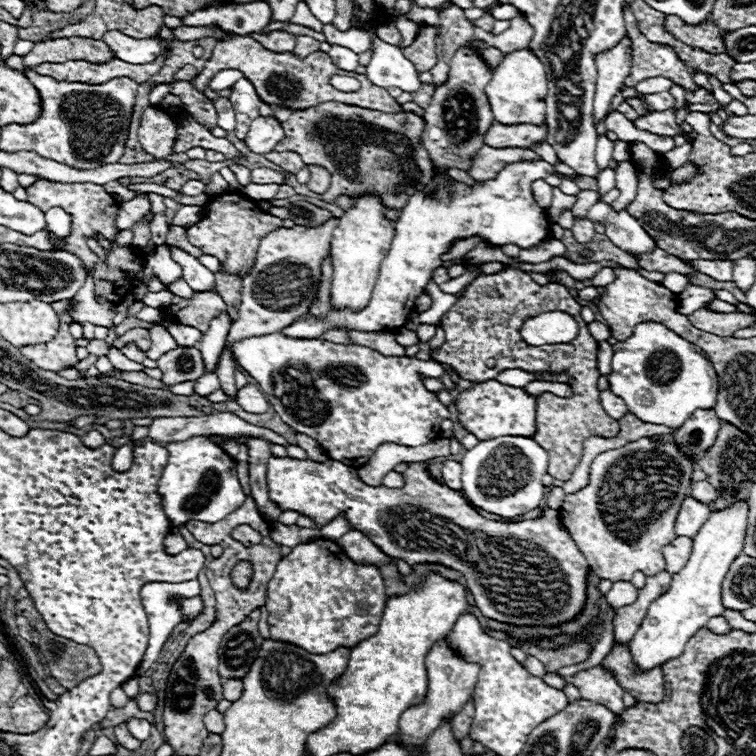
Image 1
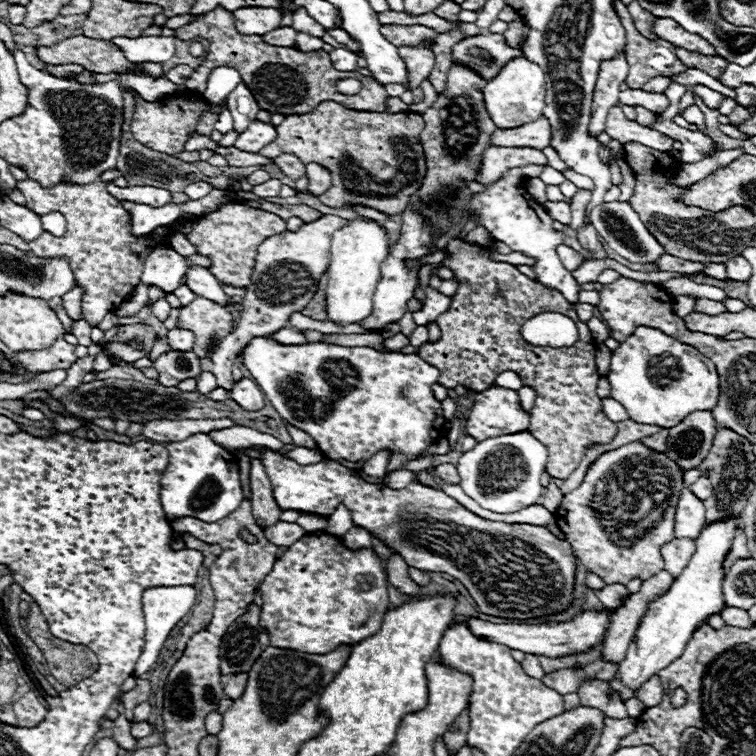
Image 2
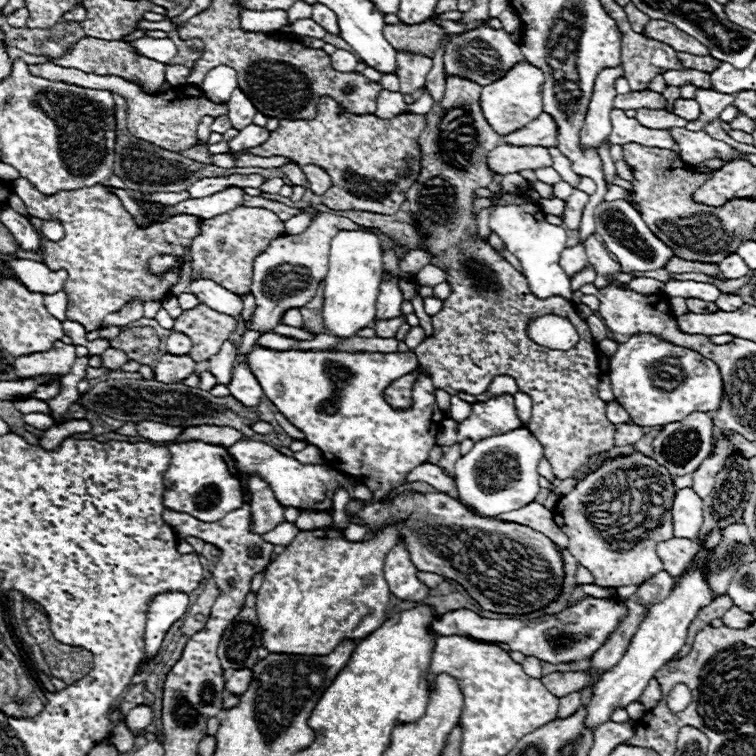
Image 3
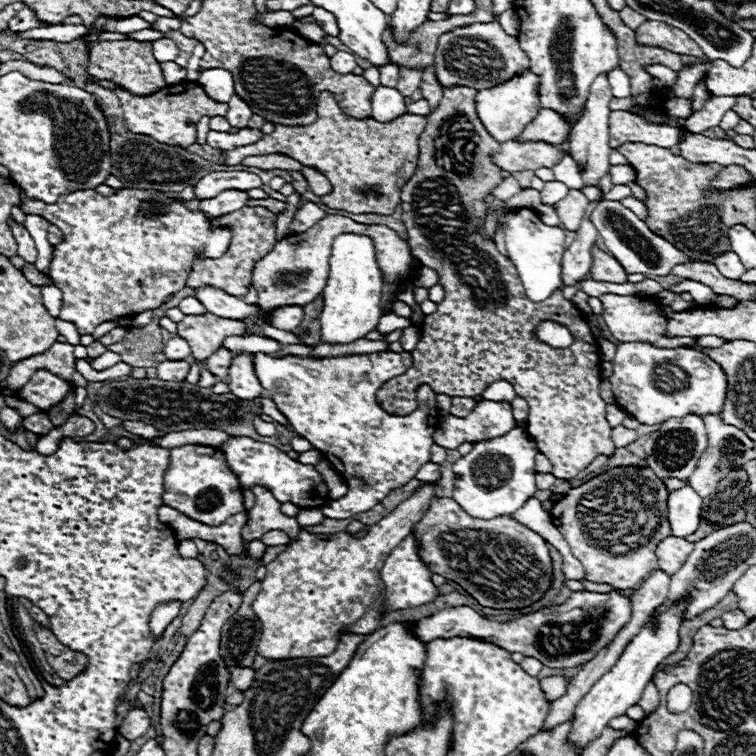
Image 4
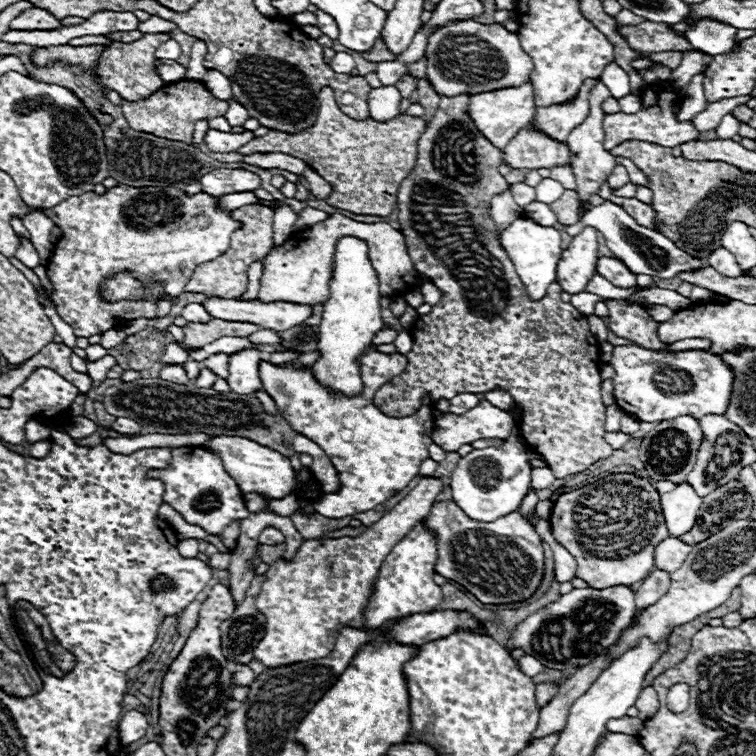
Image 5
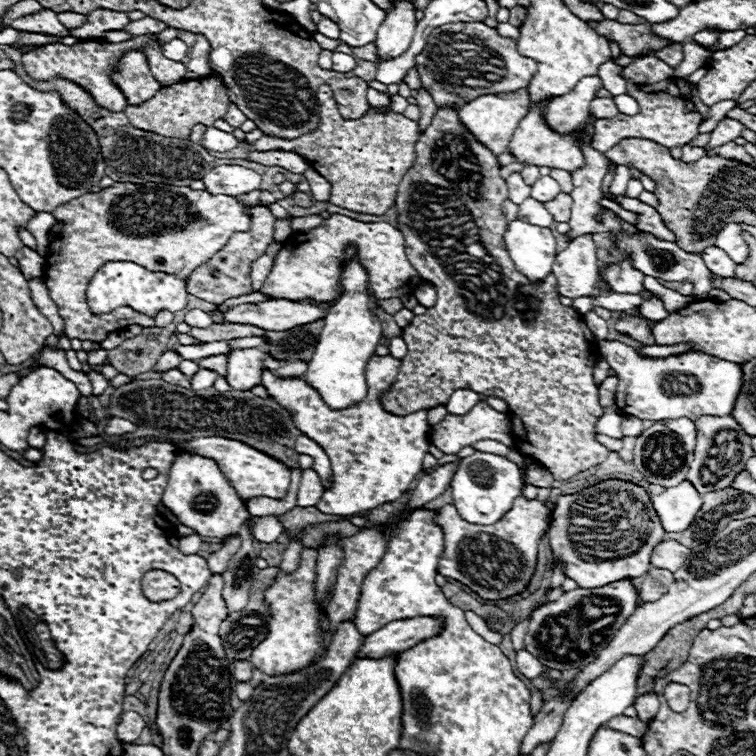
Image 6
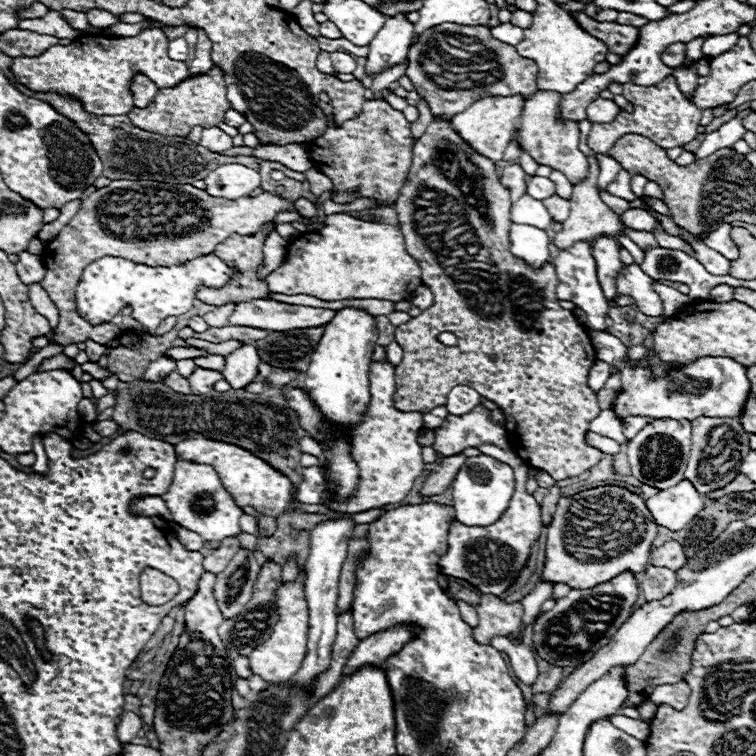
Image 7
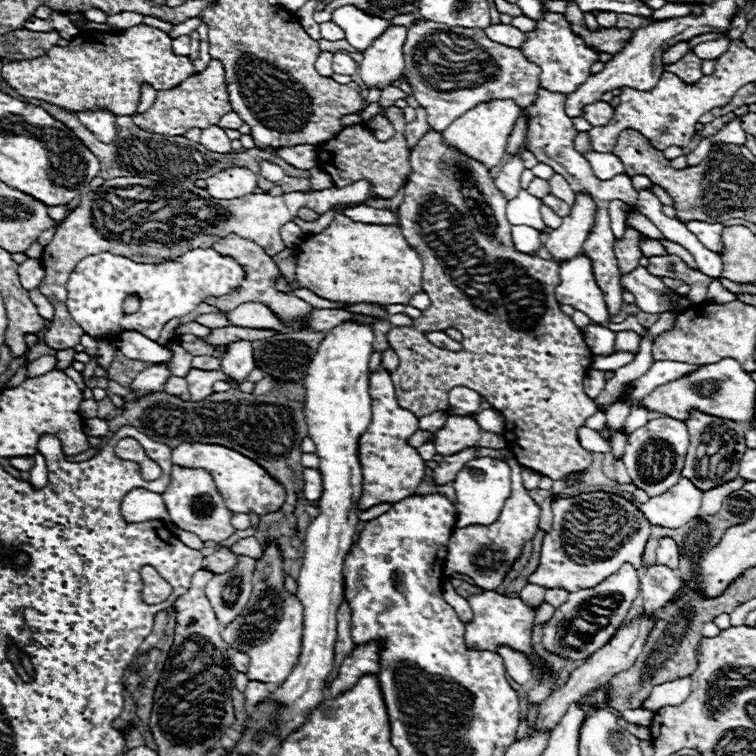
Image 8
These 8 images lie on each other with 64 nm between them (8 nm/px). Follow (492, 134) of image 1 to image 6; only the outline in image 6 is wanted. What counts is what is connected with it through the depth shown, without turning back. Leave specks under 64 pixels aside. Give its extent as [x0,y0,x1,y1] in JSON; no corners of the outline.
[546,76,602,134]

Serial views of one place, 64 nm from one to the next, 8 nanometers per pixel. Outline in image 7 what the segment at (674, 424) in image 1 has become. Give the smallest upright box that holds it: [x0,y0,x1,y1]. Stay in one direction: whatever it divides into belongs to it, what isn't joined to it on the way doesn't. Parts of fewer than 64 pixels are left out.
[588,328,750,420]

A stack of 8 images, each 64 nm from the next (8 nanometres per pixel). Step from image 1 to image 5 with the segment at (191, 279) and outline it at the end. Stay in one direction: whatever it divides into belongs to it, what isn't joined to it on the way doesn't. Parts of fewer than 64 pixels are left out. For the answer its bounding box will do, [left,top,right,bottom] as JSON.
[206,298,312,330]

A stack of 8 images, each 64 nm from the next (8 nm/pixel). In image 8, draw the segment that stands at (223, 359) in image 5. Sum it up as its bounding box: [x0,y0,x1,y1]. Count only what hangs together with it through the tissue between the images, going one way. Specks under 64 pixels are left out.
[192,356,220,370]

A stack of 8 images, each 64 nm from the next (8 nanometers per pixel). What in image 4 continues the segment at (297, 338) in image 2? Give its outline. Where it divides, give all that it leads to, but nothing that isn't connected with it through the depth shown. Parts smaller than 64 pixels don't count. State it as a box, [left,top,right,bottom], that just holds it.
[222,336,278,352]

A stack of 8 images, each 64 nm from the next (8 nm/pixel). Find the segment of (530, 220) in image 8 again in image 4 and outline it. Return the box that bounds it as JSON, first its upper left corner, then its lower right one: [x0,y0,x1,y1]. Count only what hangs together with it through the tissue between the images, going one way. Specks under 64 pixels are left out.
[534,204,560,226]

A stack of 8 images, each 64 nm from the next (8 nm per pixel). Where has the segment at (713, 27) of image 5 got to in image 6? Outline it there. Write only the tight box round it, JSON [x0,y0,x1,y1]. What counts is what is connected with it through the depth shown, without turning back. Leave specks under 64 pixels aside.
[692,30,720,48]

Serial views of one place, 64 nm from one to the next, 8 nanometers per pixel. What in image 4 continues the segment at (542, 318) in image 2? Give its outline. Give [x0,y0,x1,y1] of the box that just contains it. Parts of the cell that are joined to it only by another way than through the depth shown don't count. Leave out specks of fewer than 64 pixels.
[536,322,574,348]

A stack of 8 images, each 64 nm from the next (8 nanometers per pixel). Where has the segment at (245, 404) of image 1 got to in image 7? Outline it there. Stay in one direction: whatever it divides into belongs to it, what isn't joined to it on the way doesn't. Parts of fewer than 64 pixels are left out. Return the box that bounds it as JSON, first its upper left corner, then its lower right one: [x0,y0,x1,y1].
[222,342,260,388]

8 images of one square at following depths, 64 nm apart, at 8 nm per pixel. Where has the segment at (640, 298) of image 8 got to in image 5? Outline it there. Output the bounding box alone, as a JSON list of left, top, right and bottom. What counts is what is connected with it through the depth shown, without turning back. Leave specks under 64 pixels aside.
[596,258,674,322]

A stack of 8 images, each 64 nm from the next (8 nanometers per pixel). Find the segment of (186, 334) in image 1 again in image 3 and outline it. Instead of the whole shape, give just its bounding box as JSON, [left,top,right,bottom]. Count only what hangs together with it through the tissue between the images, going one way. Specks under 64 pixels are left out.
[166,332,192,356]

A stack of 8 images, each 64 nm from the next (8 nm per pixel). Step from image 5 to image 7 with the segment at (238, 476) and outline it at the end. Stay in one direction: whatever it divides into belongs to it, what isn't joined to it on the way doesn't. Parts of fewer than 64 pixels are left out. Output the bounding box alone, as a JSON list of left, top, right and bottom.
[176,440,290,516]

